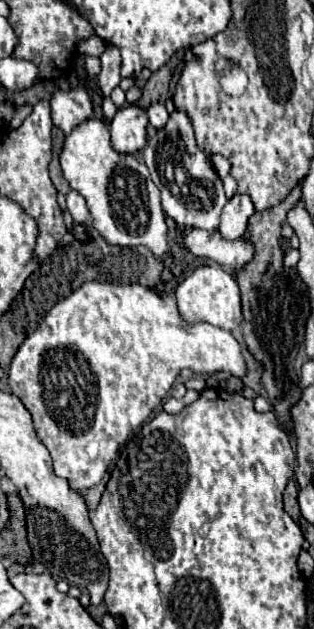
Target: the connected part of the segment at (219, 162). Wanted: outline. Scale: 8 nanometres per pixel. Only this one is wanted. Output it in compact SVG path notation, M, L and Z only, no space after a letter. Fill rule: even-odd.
M211 154L211 156L209 156L209 162L211 162L213 170L217 170L217 174L219 174L221 180L223 180L223 178L229 174L229 170L231 170L231 164L229 164L227 158L223 158L221 154Z

